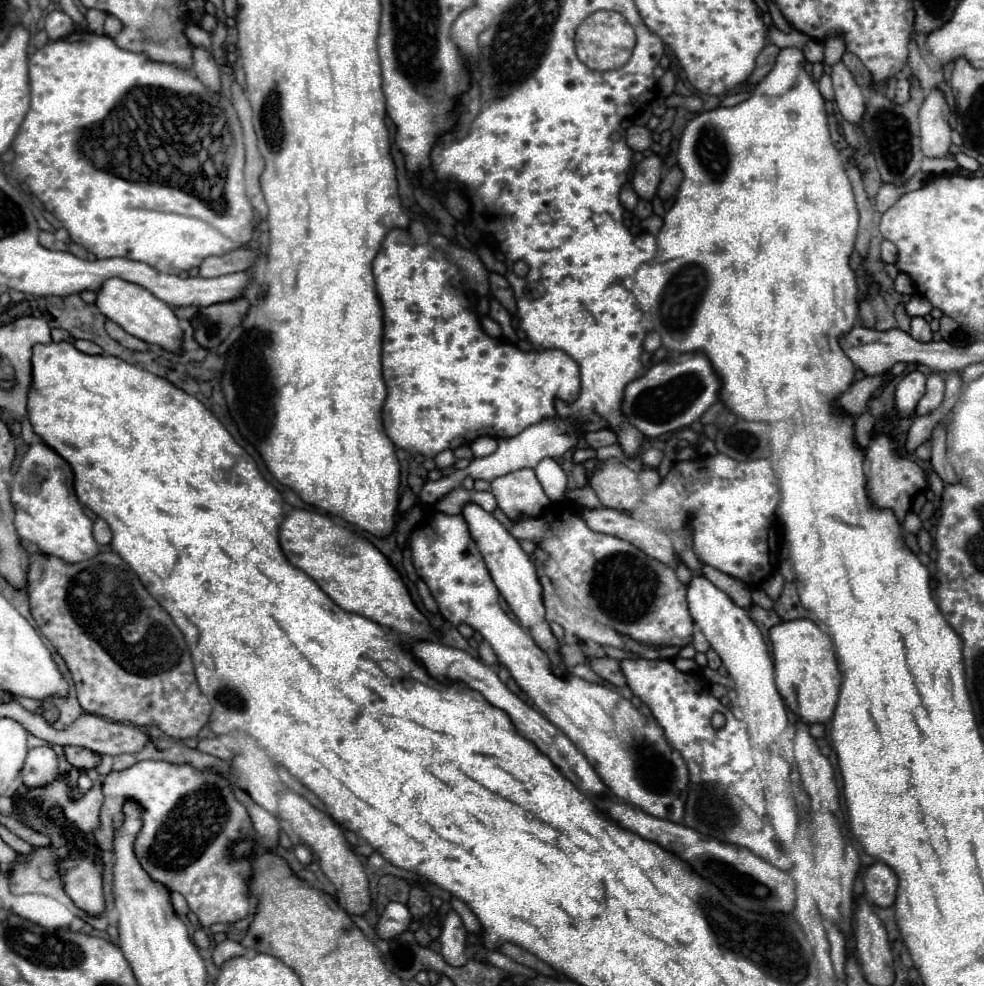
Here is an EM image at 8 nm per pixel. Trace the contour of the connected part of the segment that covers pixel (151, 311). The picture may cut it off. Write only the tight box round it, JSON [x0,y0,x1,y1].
[96,277,182,351]

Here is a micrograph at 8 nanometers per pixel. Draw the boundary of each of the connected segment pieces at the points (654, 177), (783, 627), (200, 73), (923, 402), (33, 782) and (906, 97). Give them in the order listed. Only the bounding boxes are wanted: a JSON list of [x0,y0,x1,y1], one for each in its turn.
[[632,155,662,201],[770,619,842,725],[194,47,222,93],[916,373,946,415],[20,745,60,789],[896,77,912,103]]

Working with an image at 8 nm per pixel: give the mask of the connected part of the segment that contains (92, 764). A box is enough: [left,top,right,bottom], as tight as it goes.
[64,747,100,769]

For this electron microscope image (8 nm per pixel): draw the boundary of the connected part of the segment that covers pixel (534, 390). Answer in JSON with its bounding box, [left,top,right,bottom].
[372,229,578,459]

